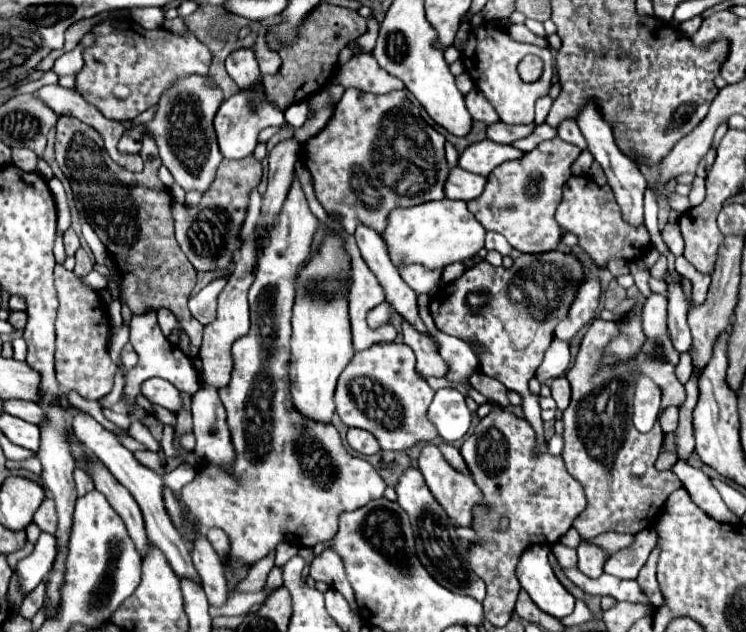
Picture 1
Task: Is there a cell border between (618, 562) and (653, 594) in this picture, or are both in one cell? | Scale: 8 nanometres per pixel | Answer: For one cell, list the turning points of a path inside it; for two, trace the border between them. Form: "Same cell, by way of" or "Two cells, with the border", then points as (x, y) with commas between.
Two cells, with the border (635, 580), (643, 565), (647, 562), (651, 551), (658, 544)

